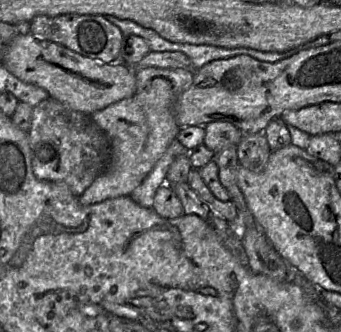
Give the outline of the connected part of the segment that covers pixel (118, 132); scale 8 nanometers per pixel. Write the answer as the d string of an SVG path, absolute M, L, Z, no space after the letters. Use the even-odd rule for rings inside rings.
M146 67L135 70L135 78L136 91L132 97L122 99L90 115L91 119L108 137L110 160L107 169L78 197L82 205L90 205L120 196L129 196L149 175L181 129L175 120L174 103L178 96L192 84L194 73L185 69Z

